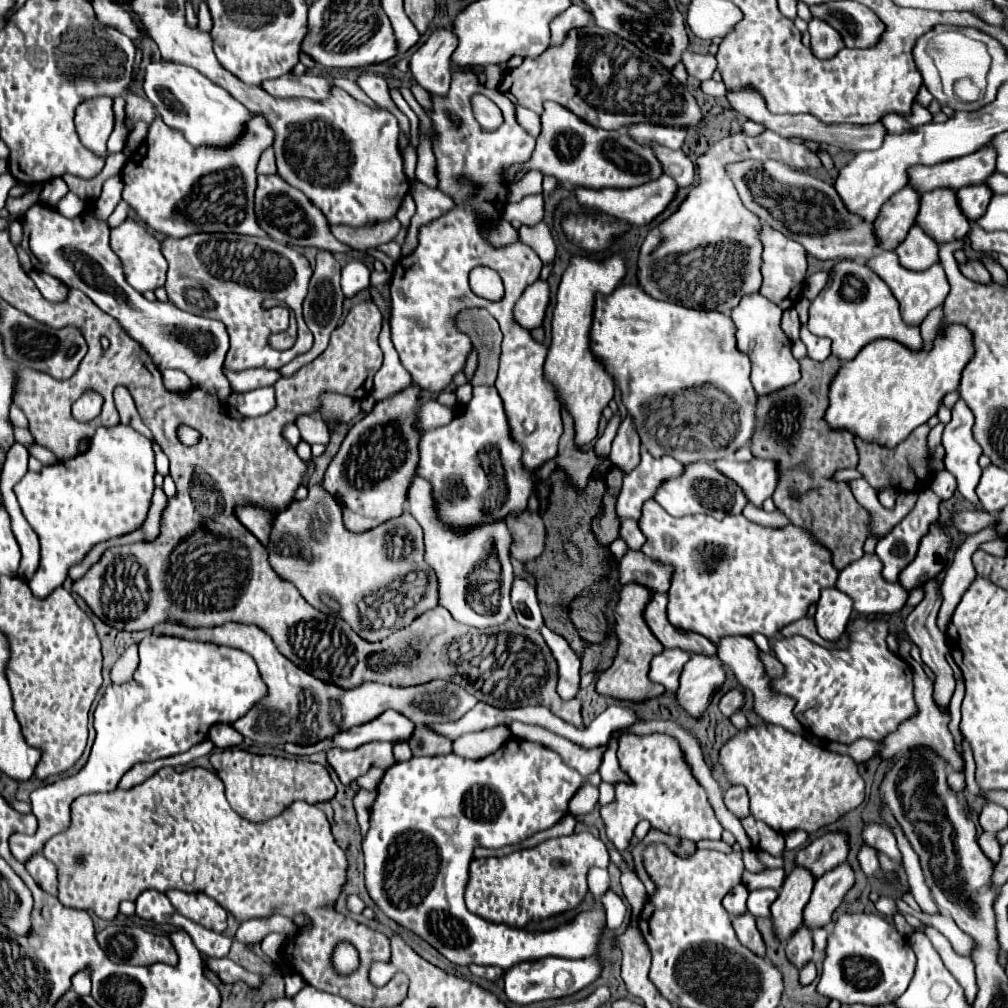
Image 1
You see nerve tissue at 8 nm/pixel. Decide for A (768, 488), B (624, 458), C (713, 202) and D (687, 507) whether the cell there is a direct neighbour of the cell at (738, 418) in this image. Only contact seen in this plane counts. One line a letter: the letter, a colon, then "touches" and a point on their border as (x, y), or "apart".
A: touches (723, 458)
B: touches (636, 428)
C: touches (680, 305)
D: touches (700, 461)

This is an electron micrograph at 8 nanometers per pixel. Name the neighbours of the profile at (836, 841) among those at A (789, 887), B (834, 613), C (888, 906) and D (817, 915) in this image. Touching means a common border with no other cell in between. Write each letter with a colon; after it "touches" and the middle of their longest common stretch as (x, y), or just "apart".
A: touches (809, 870)
B: apart
C: apart
D: touches (831, 869)

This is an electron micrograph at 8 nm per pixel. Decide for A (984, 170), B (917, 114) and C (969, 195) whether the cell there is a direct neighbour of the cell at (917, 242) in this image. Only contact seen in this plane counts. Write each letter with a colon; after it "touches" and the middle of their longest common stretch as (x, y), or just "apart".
A: apart
B: apart
C: apart

